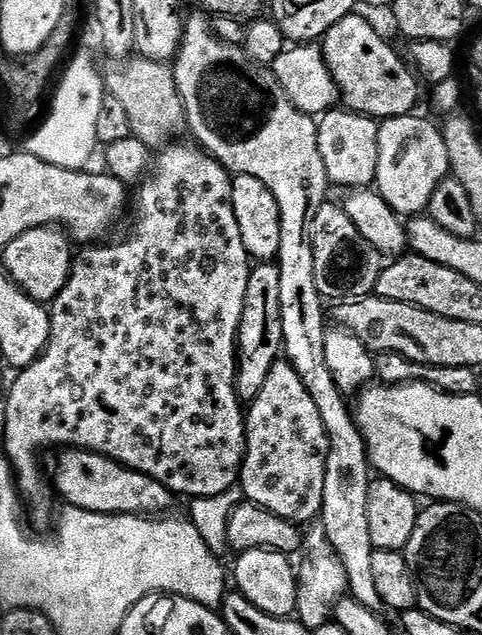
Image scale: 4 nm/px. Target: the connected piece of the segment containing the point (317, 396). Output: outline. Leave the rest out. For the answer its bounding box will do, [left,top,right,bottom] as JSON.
[172,16,384,611]

